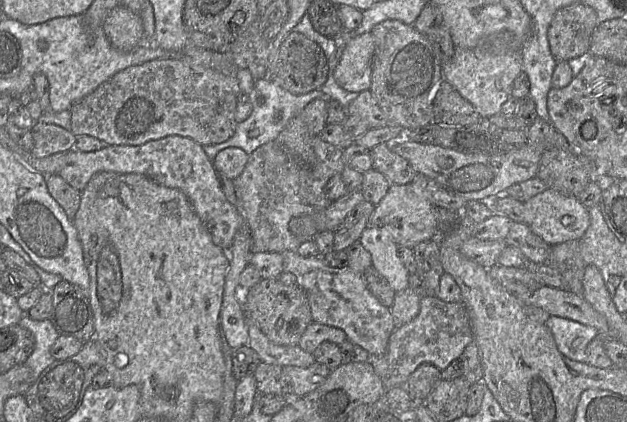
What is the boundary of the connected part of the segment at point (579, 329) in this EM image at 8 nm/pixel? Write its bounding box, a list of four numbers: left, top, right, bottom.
[545,316,599,363]

